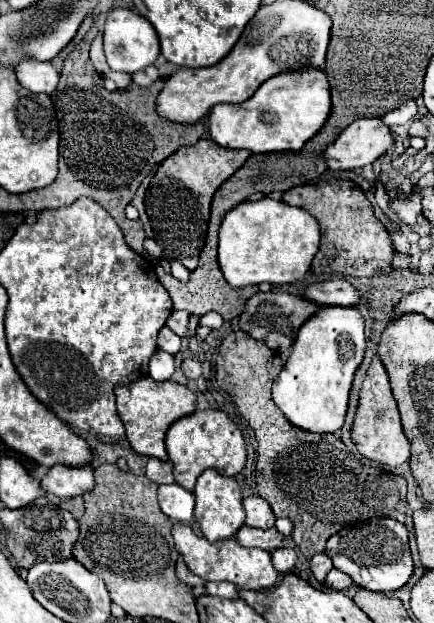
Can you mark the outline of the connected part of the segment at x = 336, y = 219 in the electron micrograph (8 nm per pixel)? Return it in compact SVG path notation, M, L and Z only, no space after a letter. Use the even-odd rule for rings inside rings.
M319 180L283 192L281 200L307 210L321 228L321 246L313 258L313 272L339 272L343 276L361 278L377 276L391 270L391 236L385 226L373 216L367 196L355 182L349 180Z

